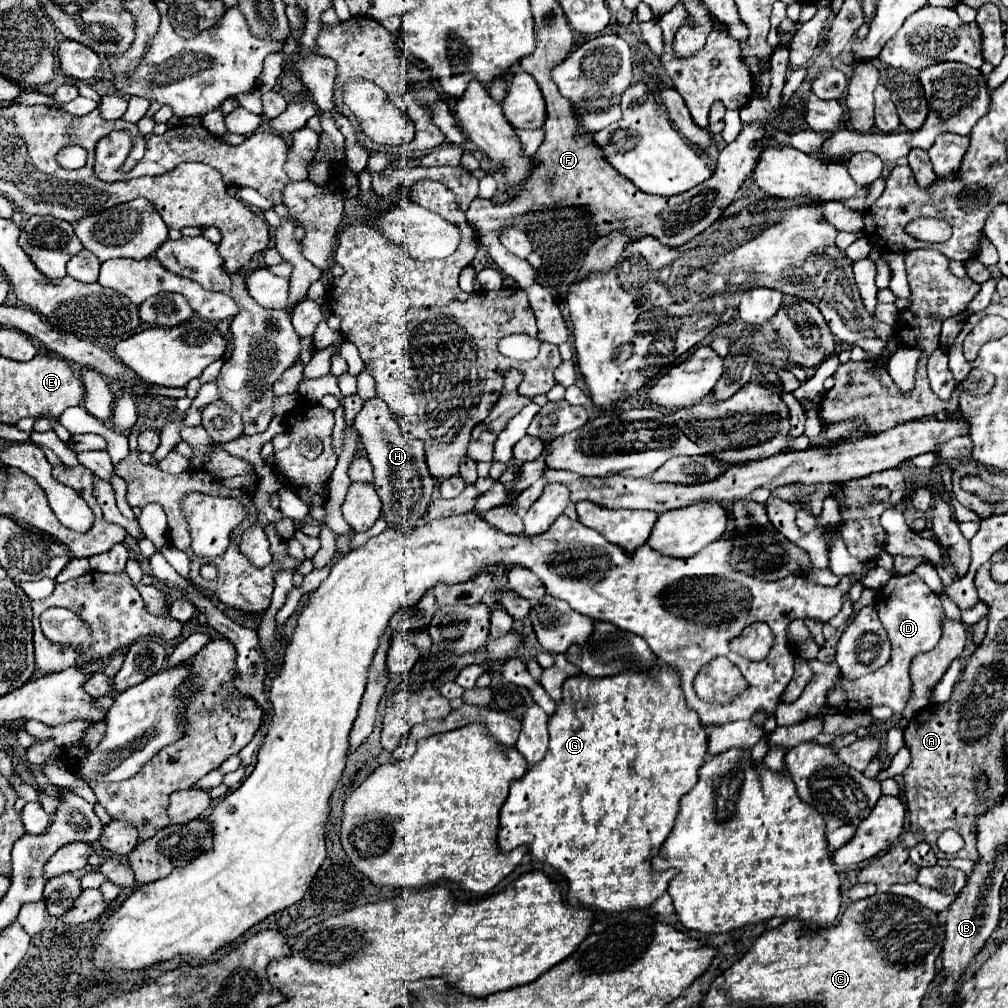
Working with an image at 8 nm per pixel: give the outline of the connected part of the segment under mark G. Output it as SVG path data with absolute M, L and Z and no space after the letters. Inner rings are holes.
M660 663L658 669L654 669L646 675L644 673L640 675L636 671L626 671L616 677L589 678L584 674L570 677L564 683L562 703L556 707L556 713L550 717L548 733L550 733L550 745L548 745L546 757L540 763L532 765L522 779L512 783L510 795L500 809L498 849L506 853L520 845L526 845L528 853L534 861L552 865L568 881L568 903L570 905L596 907L596 909L602 909L606 915L618 915L628 909L648 909L660 895L664 895L664 891L670 885L670 879L676 875L676 871L664 871L664 873L652 871L650 859L658 853L658 849L670 835L670 831L674 827L674 819L678 815L680 797L686 795L694 787L694 783L698 779L698 771L704 763L706 749L708 749L708 733L700 725L698 715L686 707L686 701L684 701L680 683L678 683L678 675L674 675L674 671L666 663Z

